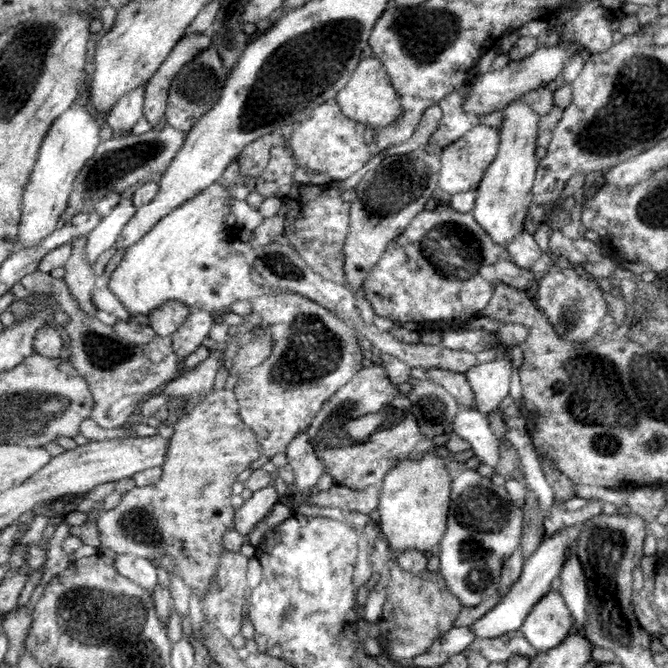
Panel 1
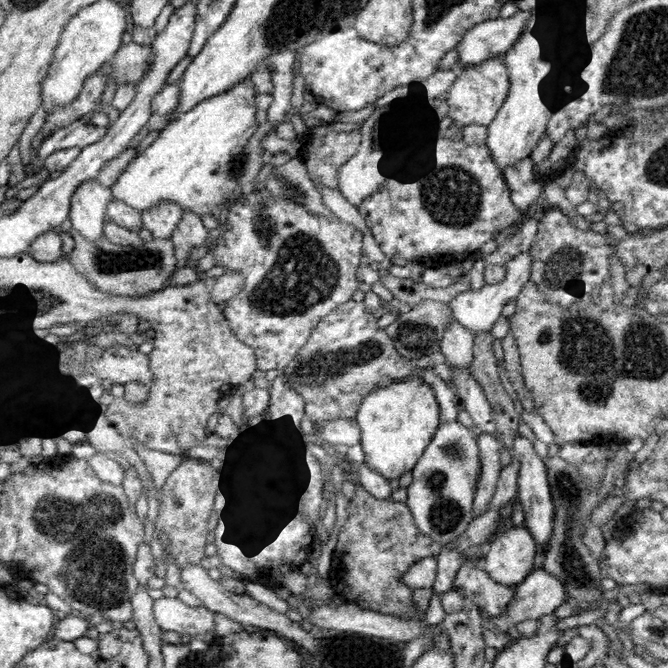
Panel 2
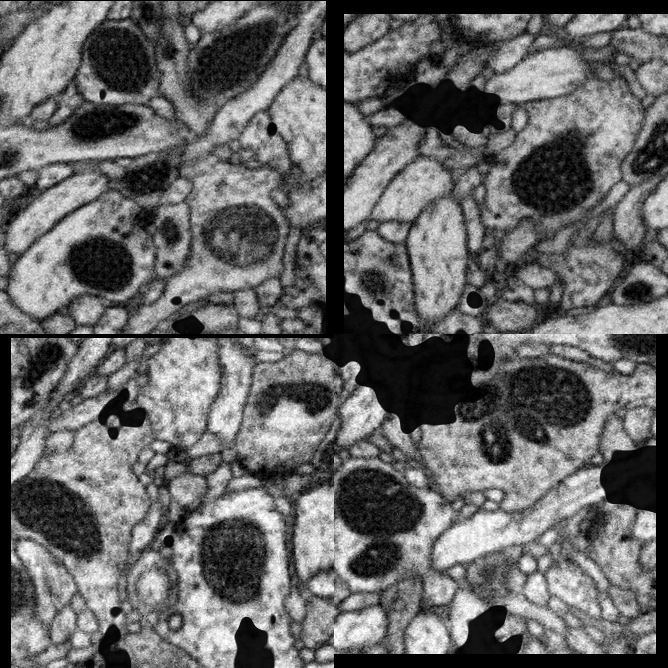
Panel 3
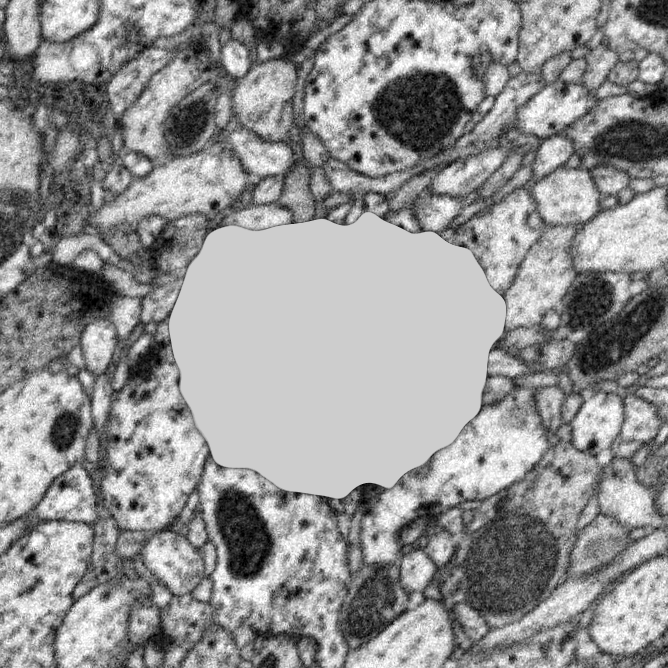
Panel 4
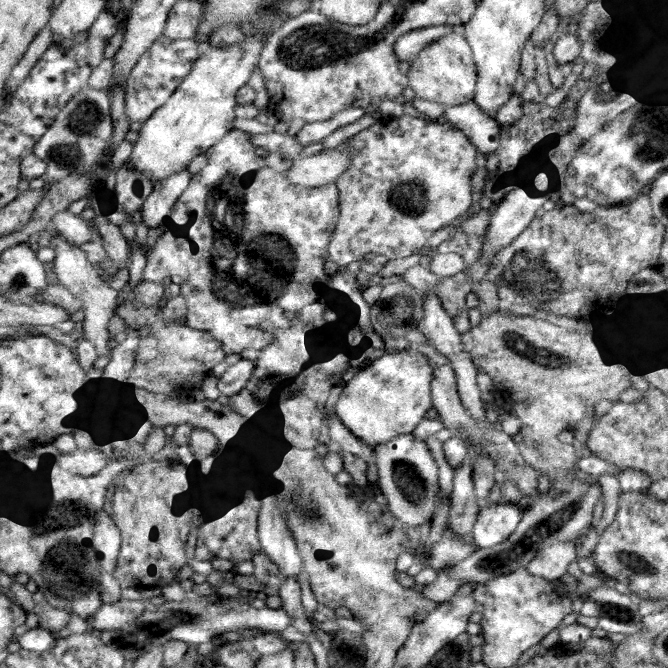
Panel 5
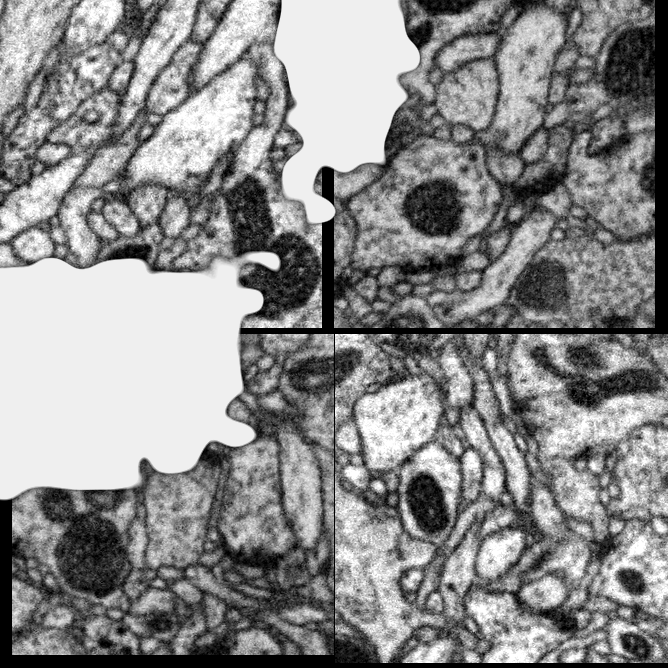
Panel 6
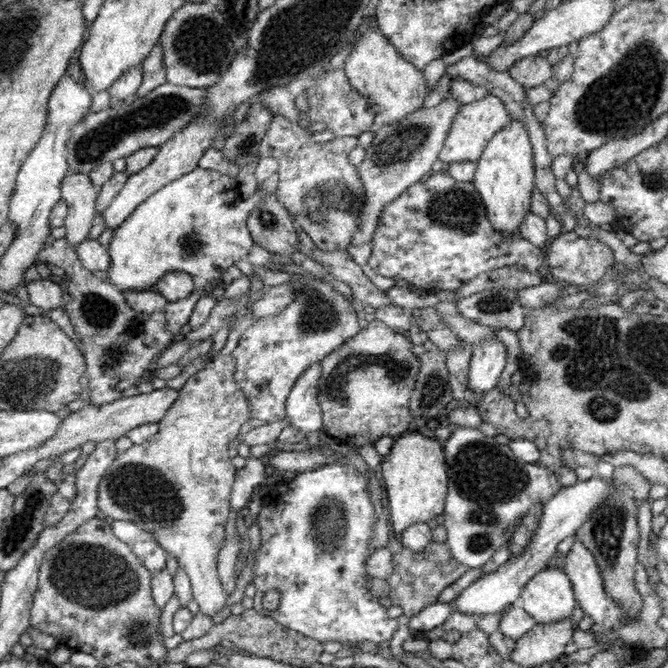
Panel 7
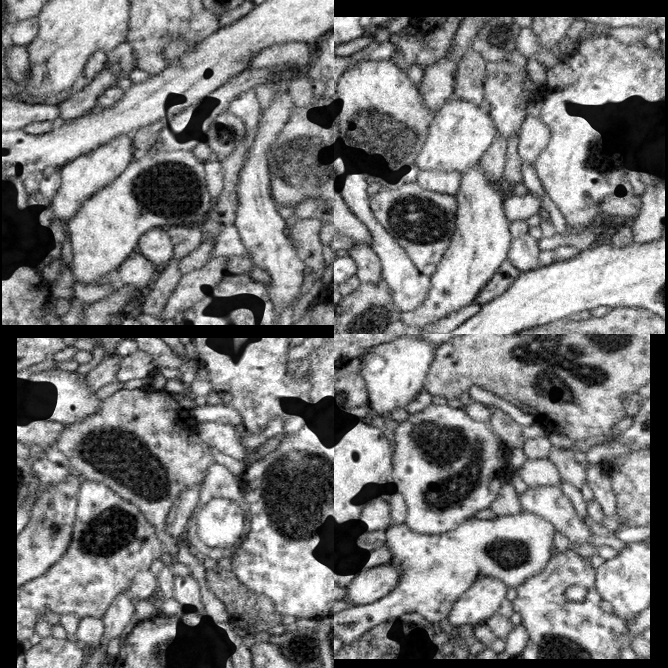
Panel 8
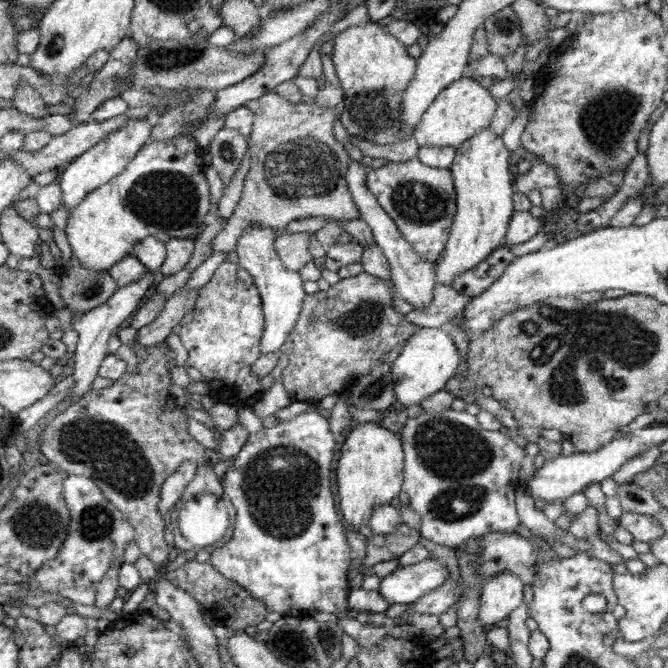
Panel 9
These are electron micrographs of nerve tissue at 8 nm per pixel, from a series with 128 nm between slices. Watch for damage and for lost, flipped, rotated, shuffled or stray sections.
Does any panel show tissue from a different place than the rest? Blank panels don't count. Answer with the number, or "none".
4

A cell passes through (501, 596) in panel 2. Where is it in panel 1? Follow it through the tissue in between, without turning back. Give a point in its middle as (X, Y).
(497, 650)

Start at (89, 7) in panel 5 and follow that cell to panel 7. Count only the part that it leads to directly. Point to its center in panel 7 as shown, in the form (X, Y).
(38, 187)

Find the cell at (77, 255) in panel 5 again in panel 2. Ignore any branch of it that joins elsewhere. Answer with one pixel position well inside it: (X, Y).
(89, 205)

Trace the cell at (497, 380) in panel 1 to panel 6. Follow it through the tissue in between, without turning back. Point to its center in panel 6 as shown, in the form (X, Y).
(532, 235)

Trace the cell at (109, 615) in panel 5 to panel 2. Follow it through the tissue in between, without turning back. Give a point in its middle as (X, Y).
(173, 615)

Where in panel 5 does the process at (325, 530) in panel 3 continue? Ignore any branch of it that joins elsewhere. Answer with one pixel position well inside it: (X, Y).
(391, 396)

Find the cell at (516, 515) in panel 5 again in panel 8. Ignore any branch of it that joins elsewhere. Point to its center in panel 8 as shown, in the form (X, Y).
(480, 604)

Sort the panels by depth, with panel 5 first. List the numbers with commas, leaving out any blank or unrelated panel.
5, 6, 2, 1, 7, 3, 9, 8

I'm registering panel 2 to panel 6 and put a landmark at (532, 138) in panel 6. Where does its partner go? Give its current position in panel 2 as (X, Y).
(542, 127)

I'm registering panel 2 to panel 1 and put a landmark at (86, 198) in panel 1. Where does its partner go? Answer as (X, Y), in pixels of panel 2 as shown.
(96, 101)

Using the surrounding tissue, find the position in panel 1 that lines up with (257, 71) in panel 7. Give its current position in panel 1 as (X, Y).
(255, 109)

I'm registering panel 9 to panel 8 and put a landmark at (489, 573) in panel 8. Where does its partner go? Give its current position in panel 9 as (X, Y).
(507, 582)

